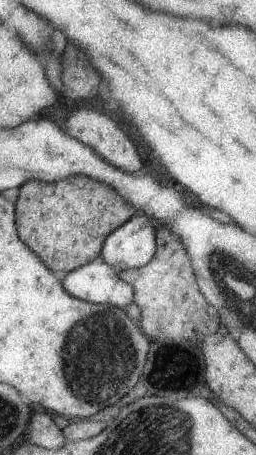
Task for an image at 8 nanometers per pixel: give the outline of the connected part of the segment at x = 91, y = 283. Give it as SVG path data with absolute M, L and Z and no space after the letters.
M93 259L64 275L63 288L76 299L119 308L133 301L133 289L108 264Z

